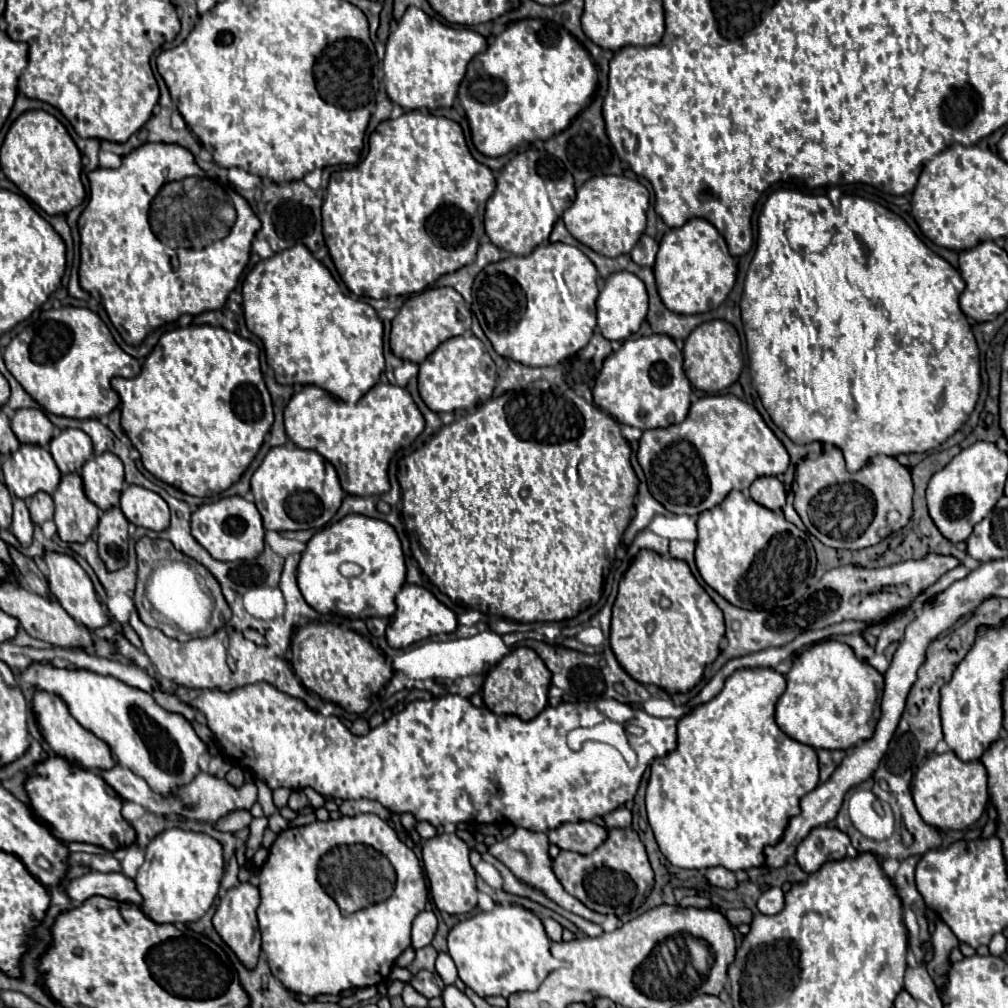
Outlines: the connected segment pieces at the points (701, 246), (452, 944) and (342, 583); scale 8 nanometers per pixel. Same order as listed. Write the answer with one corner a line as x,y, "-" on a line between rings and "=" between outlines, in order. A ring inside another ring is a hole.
690,219
680,229
670,229
662,237
654,275
660,299
670,311
680,315
698,315
716,309
728,297
736,281
736,261
728,253
724,237
710,221
=
496,905
490,913
476,913
466,921
454,925
448,935
448,953
458,967
460,979
472,987
480,997
502,995
508,997
518,991
536,991
548,973
558,969
558,961
550,953
550,939
540,919
520,905
=
346,515
344,519
314,533
306,543
298,565
298,587
302,597
318,613
338,613
346,617
390,617
396,611
394,597
406,581
406,565
402,545
386,521
366,515
-
342,563
356,563
362,567
362,575
346,579
338,567

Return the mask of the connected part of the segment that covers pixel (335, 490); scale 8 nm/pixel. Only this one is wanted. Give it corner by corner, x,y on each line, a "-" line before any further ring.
272,447
264,457
262,465
252,475
252,493
254,493
254,503
262,515
264,529
274,529
274,531
298,531
308,527
322,529
336,515
344,495
334,465
326,461
320,453
306,451
300,447

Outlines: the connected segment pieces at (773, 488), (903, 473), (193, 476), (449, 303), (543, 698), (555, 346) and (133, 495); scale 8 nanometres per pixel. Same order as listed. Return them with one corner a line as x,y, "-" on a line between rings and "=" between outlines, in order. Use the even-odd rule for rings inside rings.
758,477
750,485
750,495
758,505
770,511
778,511
786,503
786,491
778,477
=
832,447
818,455
816,459
802,459
796,467
796,479
794,479
794,509
800,515
806,529
824,545
836,547
836,549
864,549
870,545
880,543
884,537
888,537
892,531
902,529
910,515
912,515
912,479
910,469
900,465
894,457
888,455
874,455
858,473
850,473
844,467
844,457
838,447
-
896,509
900,513
900,521
890,525
886,521
886,513
=
190,325
164,333
146,357
138,377
112,379
112,387
122,401
122,429
138,449
148,473
194,497
222,493
242,477
274,421
272,399
262,379
258,353
252,341
237,333
222,327
=
432,287
404,301
398,315
392,319
390,329
390,349
396,357
408,359
412,363
422,363
440,343
450,337
462,335
466,331
464,315
460,313
462,297
452,287
=
514,647
486,677
482,697
484,705
496,715
518,715
528,721
534,719
548,705
550,671
544,661
528,647
=
566,243
538,245
526,257
508,257
486,265
474,281
474,315
498,355
518,361
528,367
550,367
566,357
576,355
588,345
596,327
596,297
598,271
588,257
=
128,485
120,497
120,509
124,517
136,527
152,531
164,531
170,525
170,509
166,501
138,485

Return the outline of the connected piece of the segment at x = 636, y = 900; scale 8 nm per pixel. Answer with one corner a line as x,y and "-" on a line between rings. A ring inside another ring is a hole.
630,827
610,829
608,841
590,855
560,851
560,855
552,861
552,871
556,873
556,879
564,885
564,889
588,909
604,915
614,913
618,917
628,913
628,905
630,909
640,907
654,885
654,873
648,863
646,849
638,833

